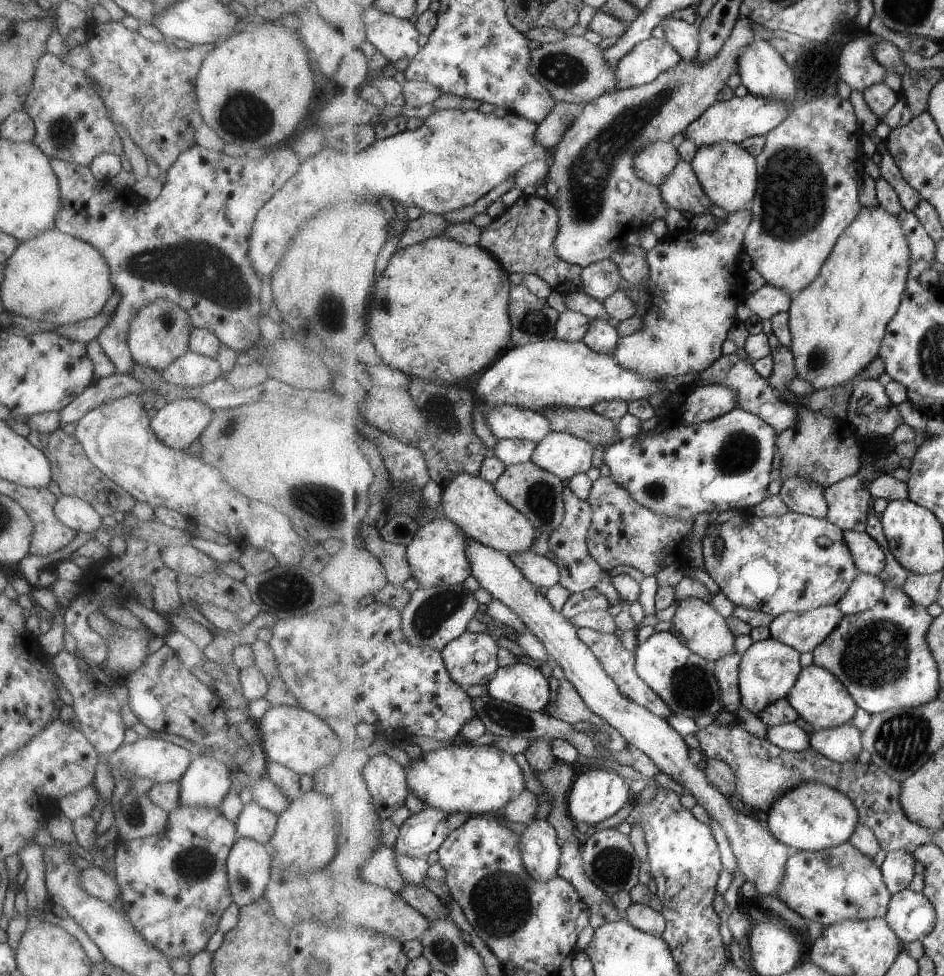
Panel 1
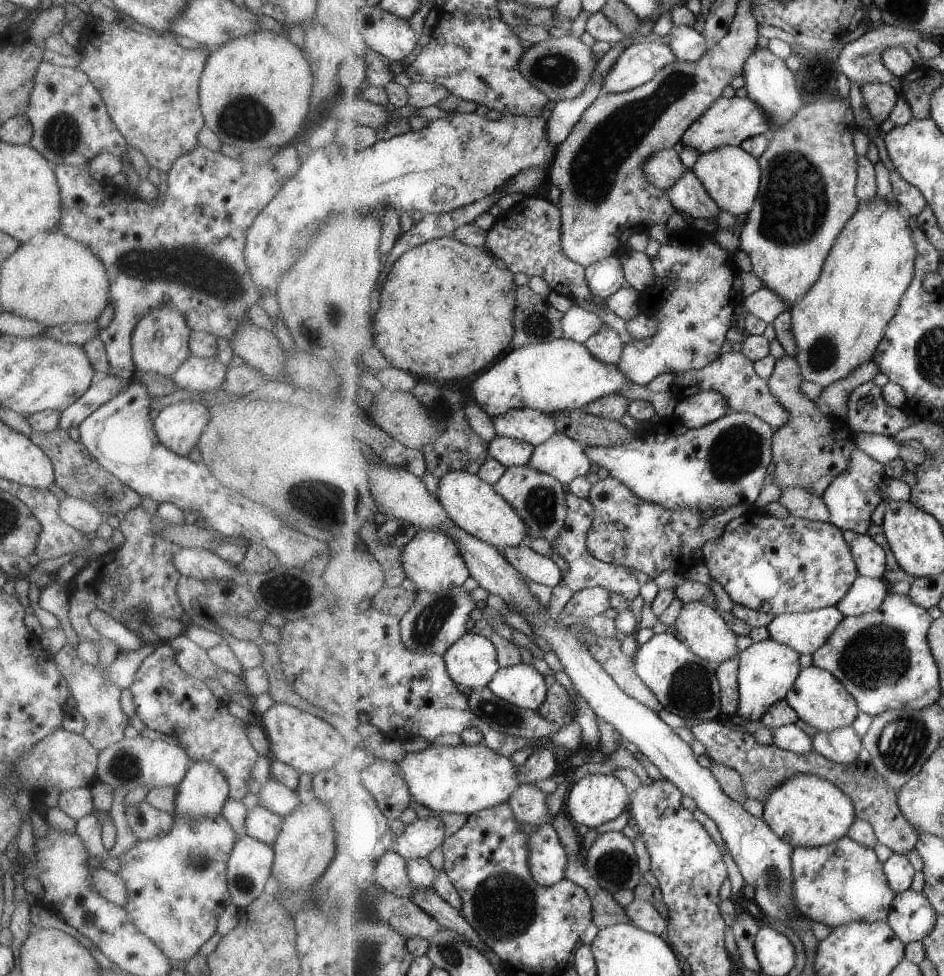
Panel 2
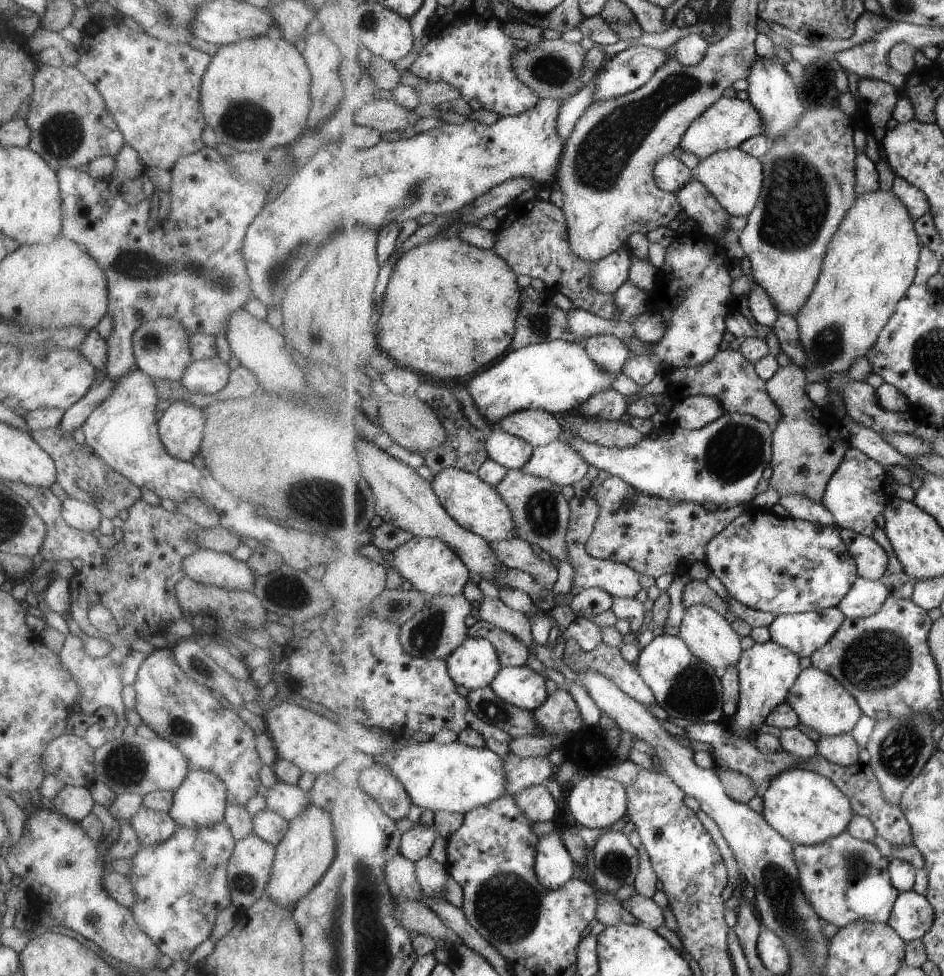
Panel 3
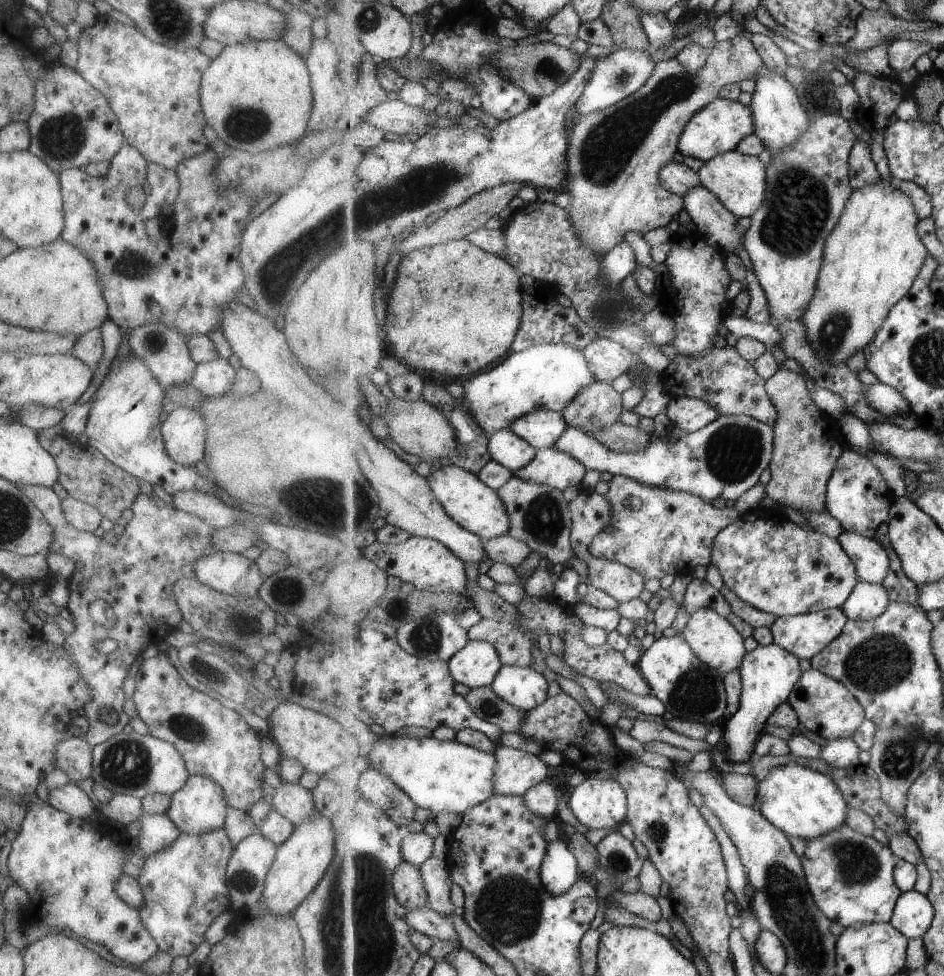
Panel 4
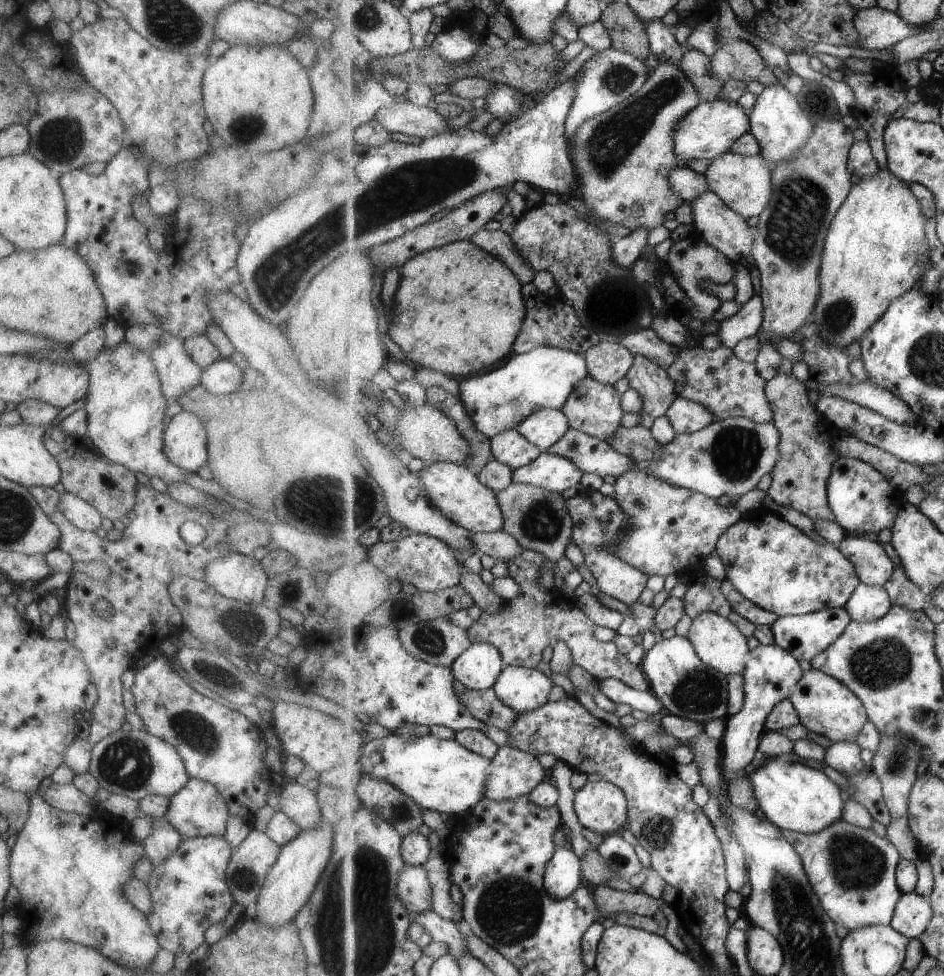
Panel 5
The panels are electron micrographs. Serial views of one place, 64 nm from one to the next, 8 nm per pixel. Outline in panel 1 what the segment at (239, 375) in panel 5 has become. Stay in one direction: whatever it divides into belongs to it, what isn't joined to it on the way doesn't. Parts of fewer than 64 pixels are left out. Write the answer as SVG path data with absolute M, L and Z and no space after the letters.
M187 352L165 366L160 372L164 382L180 386L181 388L195 388L209 382L215 382L222 375L222 370L216 359L200 354Z

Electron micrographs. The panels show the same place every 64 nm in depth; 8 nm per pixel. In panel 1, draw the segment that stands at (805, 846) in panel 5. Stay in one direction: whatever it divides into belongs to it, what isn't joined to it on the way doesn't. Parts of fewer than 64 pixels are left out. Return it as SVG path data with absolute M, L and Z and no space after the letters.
M847 840L829 851L799 850L793 854L785 868L785 882L781 882L777 896L801 917L828 927L845 919L887 916L893 894L885 882L881 866L877 867L873 862L873 856L865 854Z

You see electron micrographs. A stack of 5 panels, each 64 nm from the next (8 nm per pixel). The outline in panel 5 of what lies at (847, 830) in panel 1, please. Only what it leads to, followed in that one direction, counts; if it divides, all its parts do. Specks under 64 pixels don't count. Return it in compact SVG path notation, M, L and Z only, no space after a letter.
M776 757L766 760L748 777L753 783L760 809L779 828L813 834L843 818L846 802L844 792L821 770Z

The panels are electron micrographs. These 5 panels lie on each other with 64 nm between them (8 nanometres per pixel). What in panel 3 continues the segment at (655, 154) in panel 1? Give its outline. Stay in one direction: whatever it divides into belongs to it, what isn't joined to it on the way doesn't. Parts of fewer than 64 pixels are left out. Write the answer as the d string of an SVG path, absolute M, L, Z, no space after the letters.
M667 154L657 162L653 174L656 175L657 184L665 191L677 194L685 184L696 179L695 169L687 168L677 156Z

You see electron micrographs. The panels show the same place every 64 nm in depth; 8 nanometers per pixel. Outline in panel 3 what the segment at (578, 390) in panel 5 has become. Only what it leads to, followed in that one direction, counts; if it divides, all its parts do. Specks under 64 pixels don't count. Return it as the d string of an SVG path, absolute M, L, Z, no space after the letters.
M609 388L585 400L577 408L577 414L595 420L621 421L623 416L628 414L629 407L629 400L625 395Z

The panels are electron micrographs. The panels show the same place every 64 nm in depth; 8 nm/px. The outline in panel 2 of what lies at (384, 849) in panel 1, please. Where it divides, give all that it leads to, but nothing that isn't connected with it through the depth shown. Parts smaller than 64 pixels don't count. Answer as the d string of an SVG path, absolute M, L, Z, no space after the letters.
M395 850L377 862L377 884L400 897L413 898L413 882L409 880L409 862Z

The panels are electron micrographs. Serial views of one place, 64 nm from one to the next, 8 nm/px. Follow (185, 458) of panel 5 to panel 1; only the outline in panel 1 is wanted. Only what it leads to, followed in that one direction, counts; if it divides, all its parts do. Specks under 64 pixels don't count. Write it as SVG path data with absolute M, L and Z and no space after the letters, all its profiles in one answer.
M177 399L161 407L149 419L151 430L165 446L186 450L212 418L211 408L195 399Z

